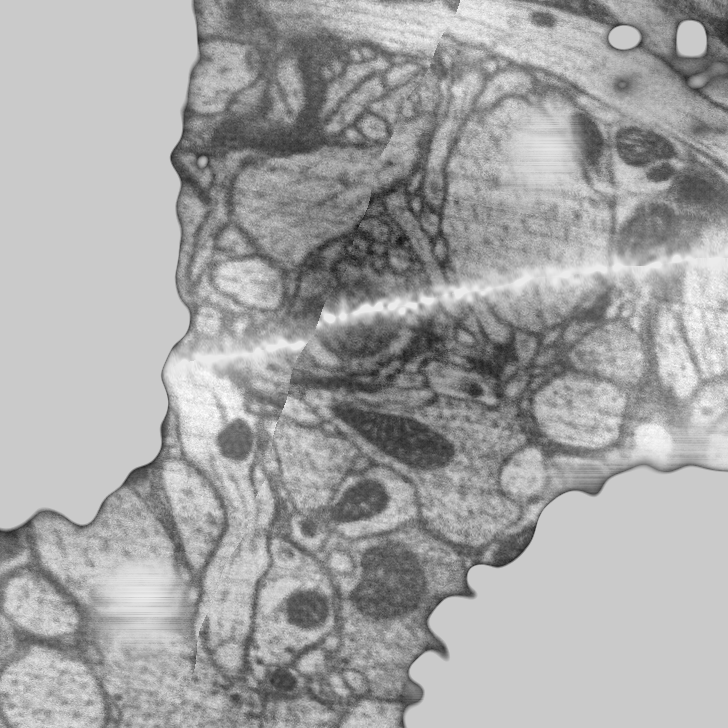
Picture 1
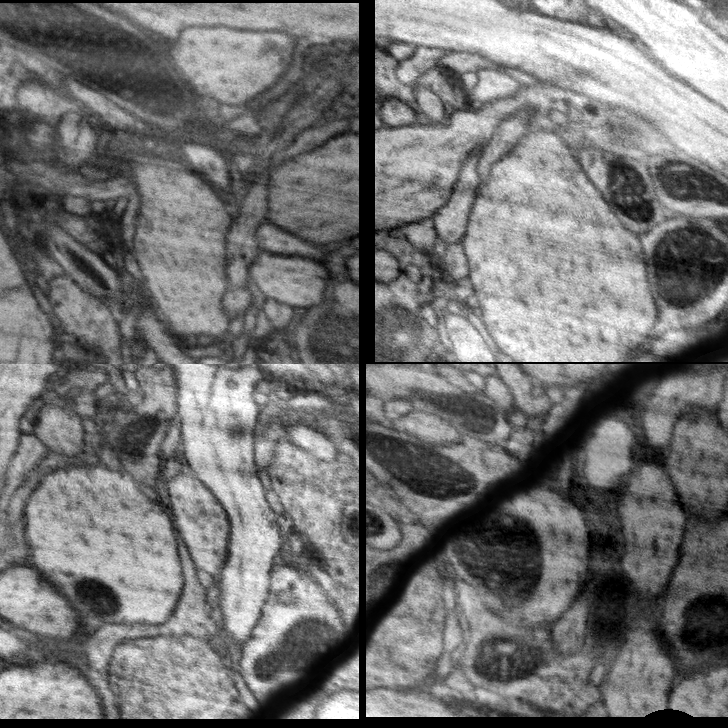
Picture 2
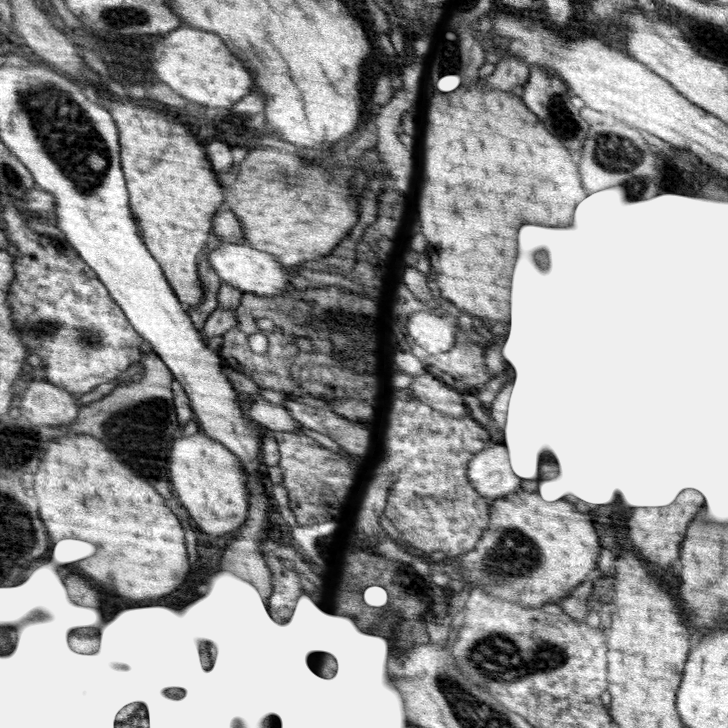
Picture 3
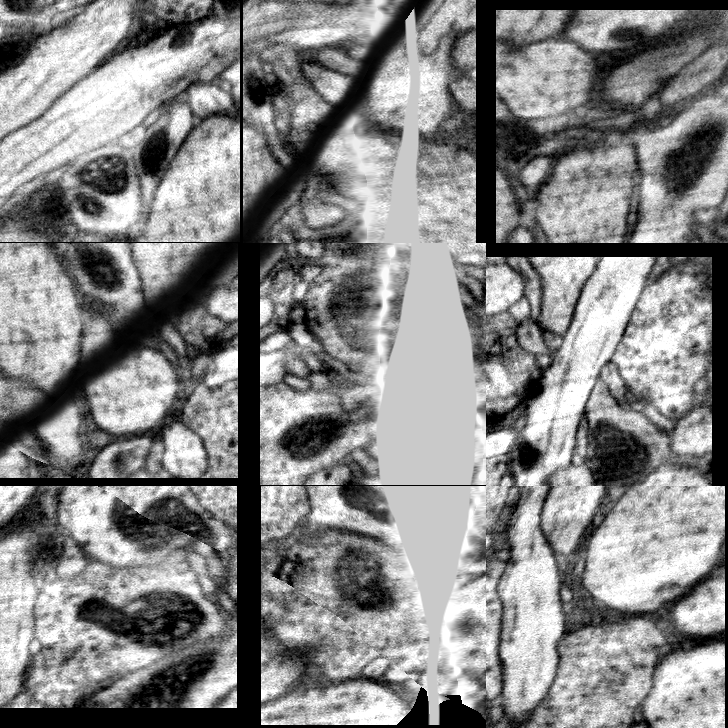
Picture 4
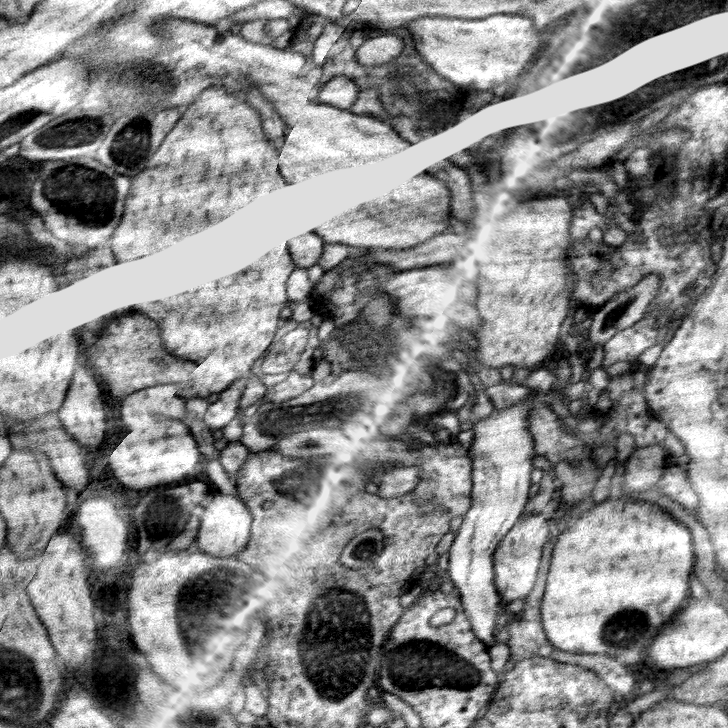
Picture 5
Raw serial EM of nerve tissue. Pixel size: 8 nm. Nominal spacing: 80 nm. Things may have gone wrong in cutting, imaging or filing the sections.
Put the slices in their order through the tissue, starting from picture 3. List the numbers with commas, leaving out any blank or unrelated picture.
3, 4, 1, 2, 5

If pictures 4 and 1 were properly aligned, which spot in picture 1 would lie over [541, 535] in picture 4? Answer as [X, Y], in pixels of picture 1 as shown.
[224, 534]

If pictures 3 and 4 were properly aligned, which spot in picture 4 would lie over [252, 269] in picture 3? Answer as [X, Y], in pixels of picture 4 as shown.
[497, 288]

